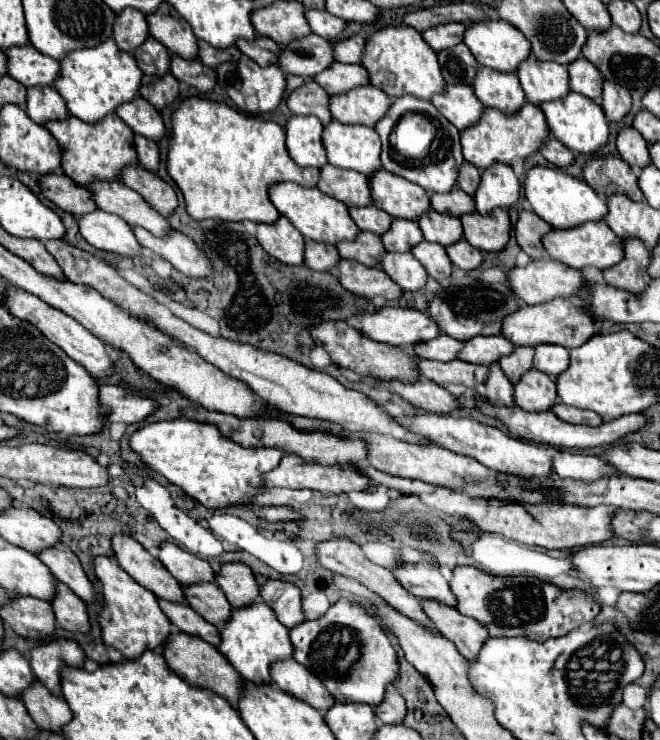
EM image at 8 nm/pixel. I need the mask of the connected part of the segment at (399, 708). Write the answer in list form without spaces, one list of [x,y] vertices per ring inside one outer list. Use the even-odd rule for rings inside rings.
[[[387,688],[381,704],[377,704],[373,708],[373,712],[381,724],[399,724],[399,722],[403,722],[405,714],[407,714],[407,706],[405,706],[403,696],[397,690]]]

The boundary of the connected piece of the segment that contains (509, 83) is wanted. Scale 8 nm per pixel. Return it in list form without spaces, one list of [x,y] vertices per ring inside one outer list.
[[[479,66],[473,80],[473,92],[483,106],[499,108],[503,112],[517,112],[525,102],[523,88],[515,74],[499,72],[487,66]]]

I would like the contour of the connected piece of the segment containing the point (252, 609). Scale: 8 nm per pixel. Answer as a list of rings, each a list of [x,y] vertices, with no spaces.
[[[257,600],[249,606],[233,608],[231,618],[225,622],[225,626],[219,630],[221,642],[217,650],[229,660],[229,664],[249,682],[253,684],[267,684],[269,678],[269,664],[281,658],[291,658],[293,648],[289,642],[289,628],[281,626],[281,622],[275,618],[271,606],[267,602]]]

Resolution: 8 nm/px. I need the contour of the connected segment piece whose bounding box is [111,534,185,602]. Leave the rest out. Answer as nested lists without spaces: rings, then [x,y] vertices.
[[[113,534],[111,544],[113,556],[117,558],[119,566],[141,586],[151,590],[157,598],[185,602],[185,596],[181,594],[181,584],[133,536]]]

